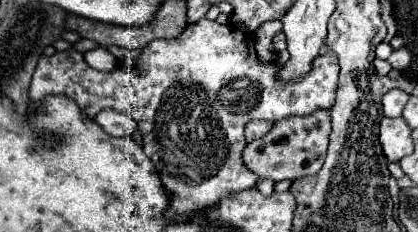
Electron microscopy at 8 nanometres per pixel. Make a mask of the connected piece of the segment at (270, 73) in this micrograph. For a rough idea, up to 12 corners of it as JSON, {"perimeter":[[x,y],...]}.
{"perimeter":[[188,25],[132,69],[42,55],[30,103],[128,113],[192,215],[258,183],[248,121],[334,105],[339,65],[294,87],[254,33]]}

